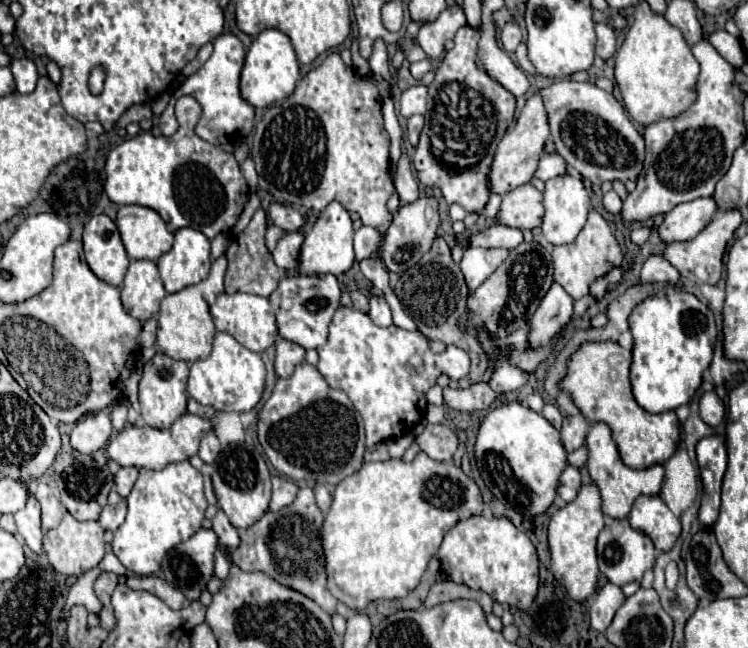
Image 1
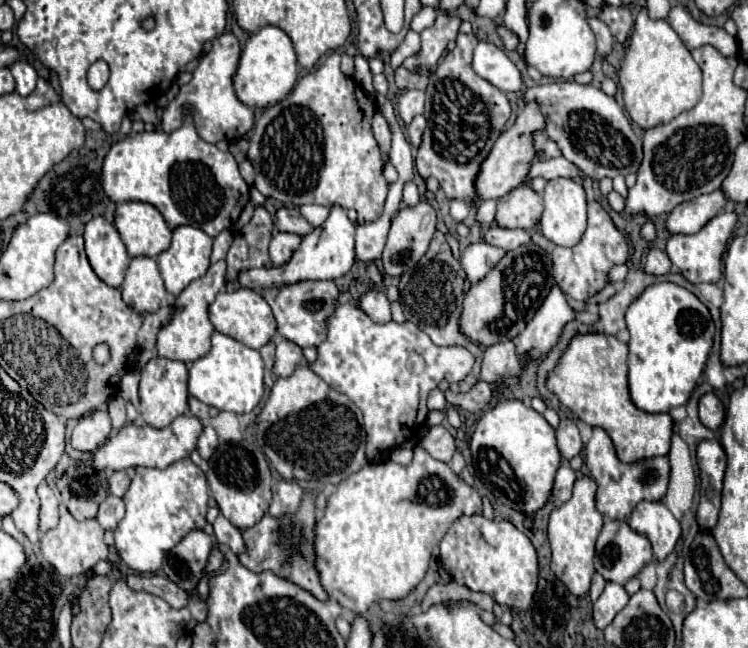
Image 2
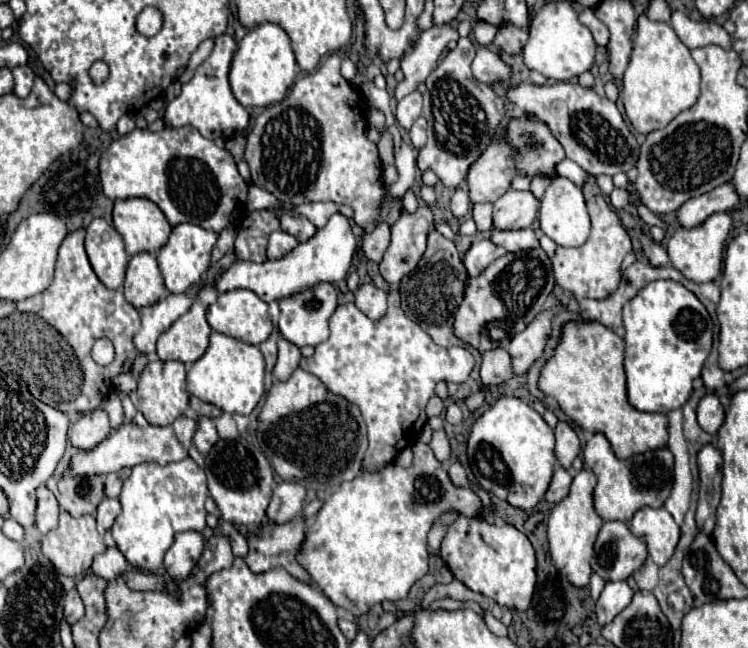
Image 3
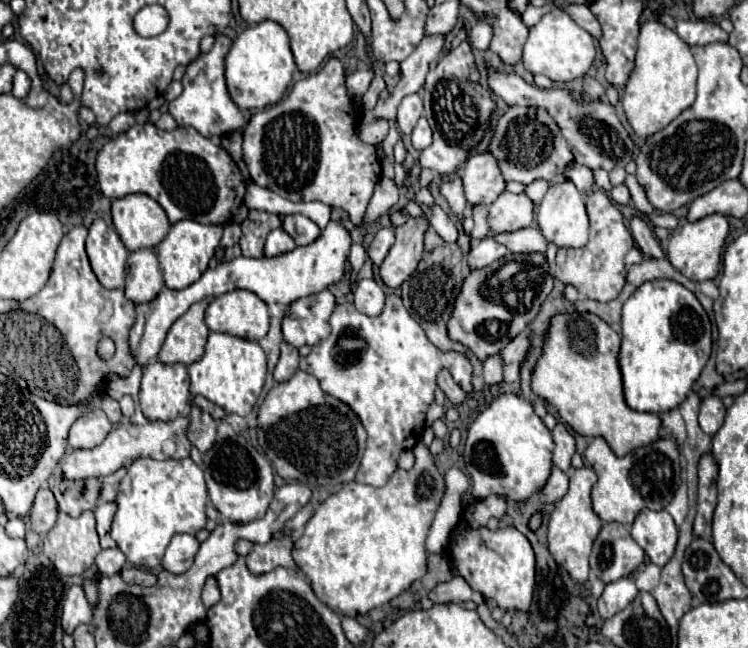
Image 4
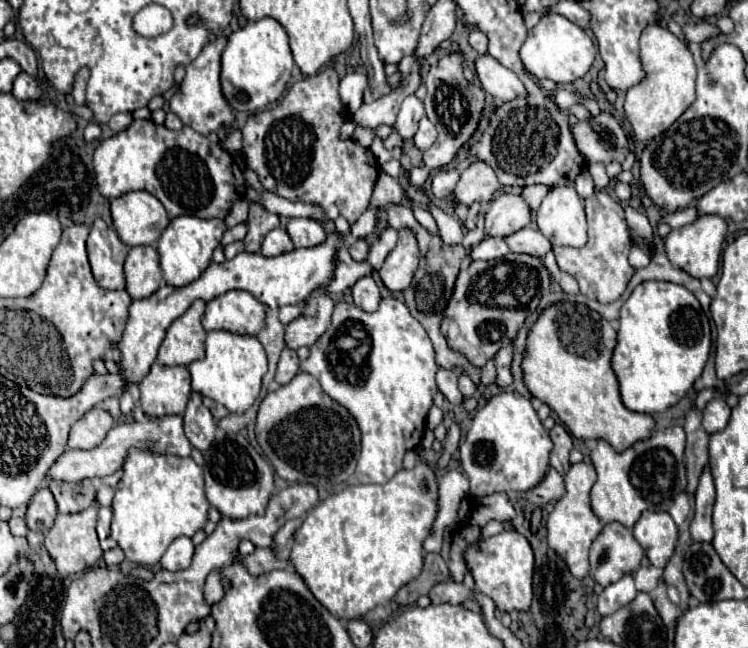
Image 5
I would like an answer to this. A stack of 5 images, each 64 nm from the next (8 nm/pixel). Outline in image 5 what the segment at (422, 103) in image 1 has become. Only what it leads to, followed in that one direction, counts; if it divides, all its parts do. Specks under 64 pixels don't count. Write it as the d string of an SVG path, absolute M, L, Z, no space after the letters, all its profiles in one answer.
M406 96L400 106L398 120L394 124L402 140L410 140L416 134L416 128L422 116L424 116L424 104L416 96Z

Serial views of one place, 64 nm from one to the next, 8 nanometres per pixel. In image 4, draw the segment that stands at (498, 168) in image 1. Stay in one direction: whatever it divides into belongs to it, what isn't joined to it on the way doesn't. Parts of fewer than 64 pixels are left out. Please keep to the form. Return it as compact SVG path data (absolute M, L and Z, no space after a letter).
M482 152L472 156L462 168L462 184L466 200L476 204L492 204L504 192L504 178L492 154Z

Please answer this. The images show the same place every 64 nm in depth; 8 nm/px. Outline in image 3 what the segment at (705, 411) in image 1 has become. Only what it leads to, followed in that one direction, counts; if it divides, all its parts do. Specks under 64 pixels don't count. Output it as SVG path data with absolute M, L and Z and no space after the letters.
M706 394L698 406L698 424L704 432L716 434L724 422L724 408L716 394Z

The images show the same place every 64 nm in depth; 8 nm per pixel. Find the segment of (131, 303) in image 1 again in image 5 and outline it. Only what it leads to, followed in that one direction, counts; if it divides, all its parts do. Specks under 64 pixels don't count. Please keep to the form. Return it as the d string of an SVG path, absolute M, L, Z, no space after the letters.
M134 246L130 248L126 262L126 290L132 298L144 298L156 292L162 280L160 258L154 246Z

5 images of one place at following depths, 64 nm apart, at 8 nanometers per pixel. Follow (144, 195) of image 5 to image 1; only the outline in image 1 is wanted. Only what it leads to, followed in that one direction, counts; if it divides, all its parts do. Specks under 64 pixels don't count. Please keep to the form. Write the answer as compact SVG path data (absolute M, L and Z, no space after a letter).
M138 204L120 206L116 226L132 260L158 260L172 248L174 234L152 208Z

